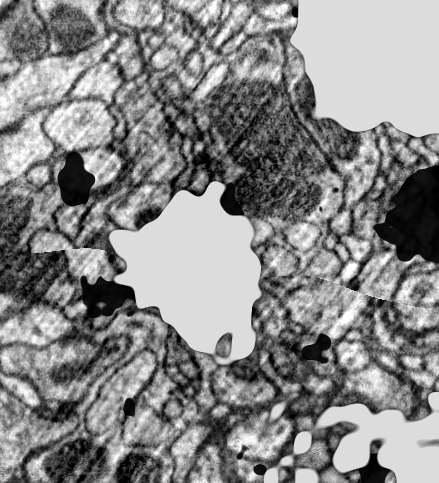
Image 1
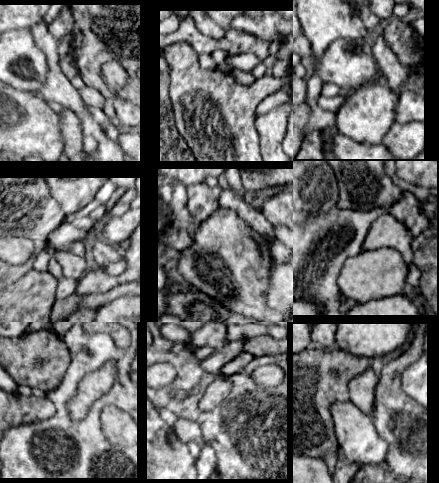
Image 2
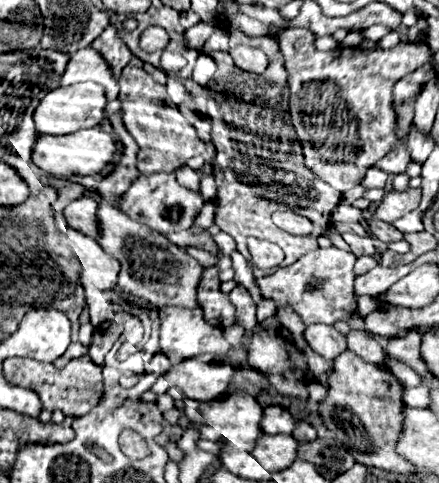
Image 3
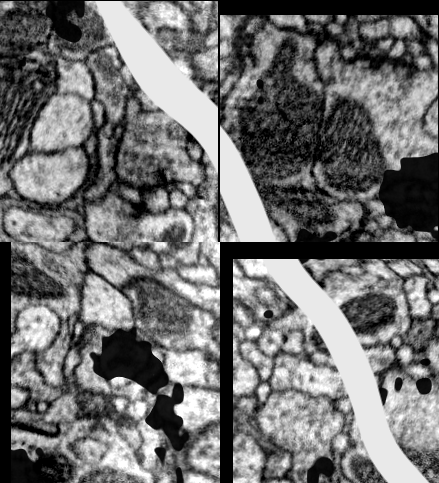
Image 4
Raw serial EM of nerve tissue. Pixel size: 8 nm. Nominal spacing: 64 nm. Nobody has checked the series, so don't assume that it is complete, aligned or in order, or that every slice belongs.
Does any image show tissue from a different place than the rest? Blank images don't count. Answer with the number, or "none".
none

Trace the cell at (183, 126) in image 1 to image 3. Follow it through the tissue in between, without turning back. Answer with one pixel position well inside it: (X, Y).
(179, 93)

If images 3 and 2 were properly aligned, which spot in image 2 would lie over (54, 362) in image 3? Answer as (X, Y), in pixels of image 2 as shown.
(15, 337)

